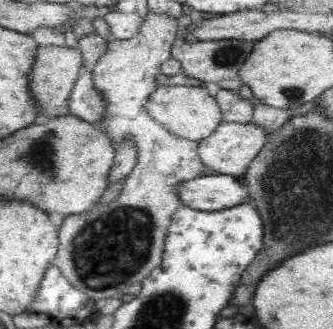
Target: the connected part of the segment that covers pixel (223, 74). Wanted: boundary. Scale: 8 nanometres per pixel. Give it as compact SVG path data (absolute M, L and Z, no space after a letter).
M179 36L172 44L171 55L181 62L183 72L186 75L197 78L205 84L214 82L228 90L237 90L243 82L239 75L243 62L250 56L255 41L238 39L222 39L218 41L188 42Z

